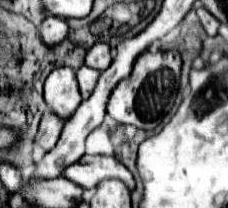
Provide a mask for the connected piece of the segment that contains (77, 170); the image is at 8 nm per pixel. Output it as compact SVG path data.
M84 154L78 162L64 168L62 176L68 178L70 182L82 186L82 188L94 188L106 178L122 180L130 190L134 188L132 174L114 156L90 156L90 154Z

